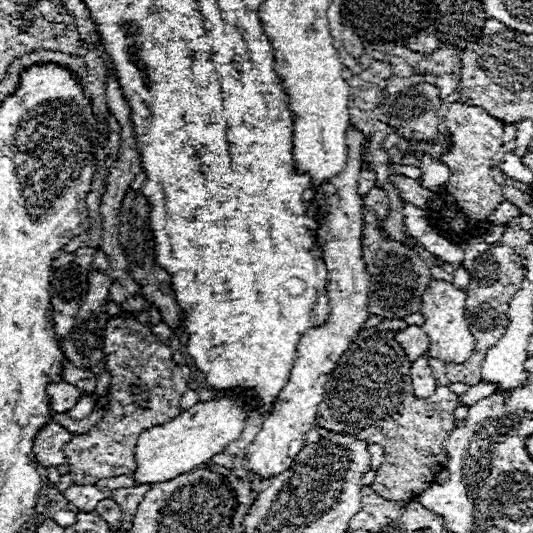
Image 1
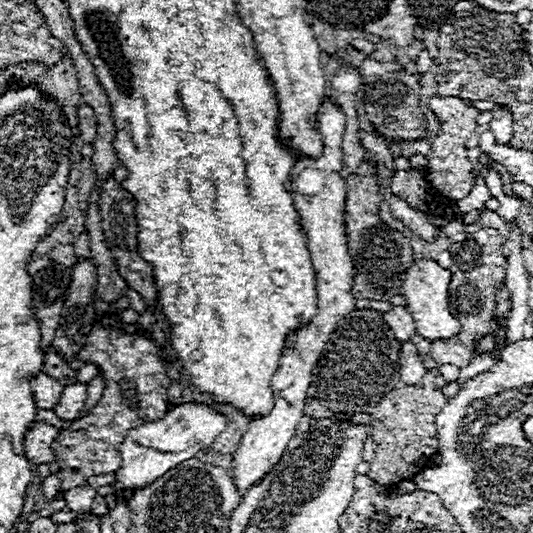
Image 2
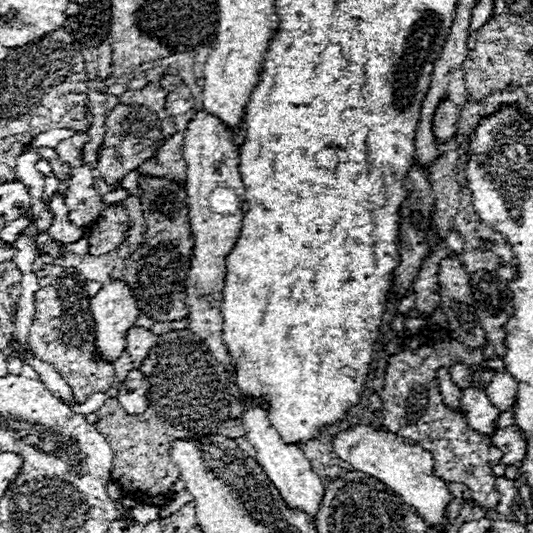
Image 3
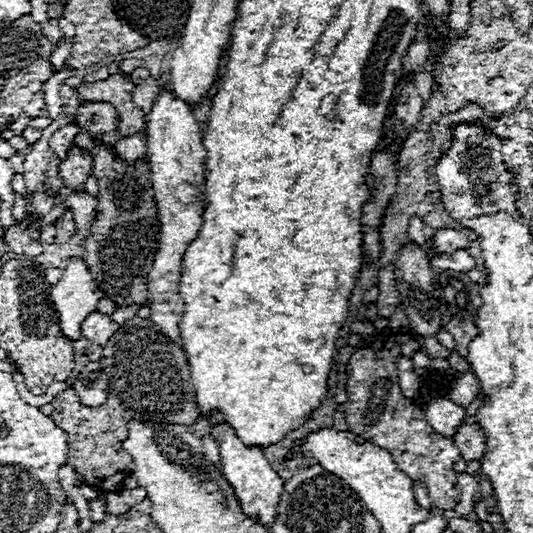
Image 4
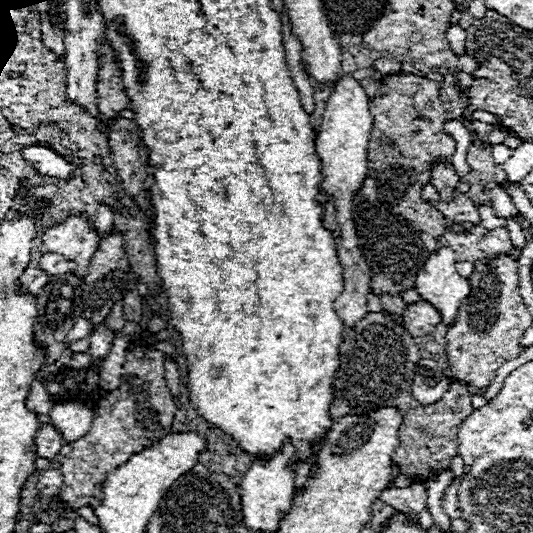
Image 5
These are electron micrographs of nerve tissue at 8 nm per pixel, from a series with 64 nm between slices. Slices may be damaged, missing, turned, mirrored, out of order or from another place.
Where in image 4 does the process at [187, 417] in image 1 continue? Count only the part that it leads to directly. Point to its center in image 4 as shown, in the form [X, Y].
[370, 470]

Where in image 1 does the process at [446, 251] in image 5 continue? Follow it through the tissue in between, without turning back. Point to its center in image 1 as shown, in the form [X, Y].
[450, 339]

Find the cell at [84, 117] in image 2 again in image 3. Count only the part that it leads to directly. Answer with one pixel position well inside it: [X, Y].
[444, 121]

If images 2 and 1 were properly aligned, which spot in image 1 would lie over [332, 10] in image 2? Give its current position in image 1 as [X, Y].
[358, 22]

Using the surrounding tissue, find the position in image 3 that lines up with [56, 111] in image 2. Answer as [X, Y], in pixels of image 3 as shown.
[471, 116]

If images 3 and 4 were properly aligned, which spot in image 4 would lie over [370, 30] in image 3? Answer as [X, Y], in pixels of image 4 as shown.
[337, 25]

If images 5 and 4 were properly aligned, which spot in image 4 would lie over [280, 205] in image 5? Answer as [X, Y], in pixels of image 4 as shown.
[237, 207]

